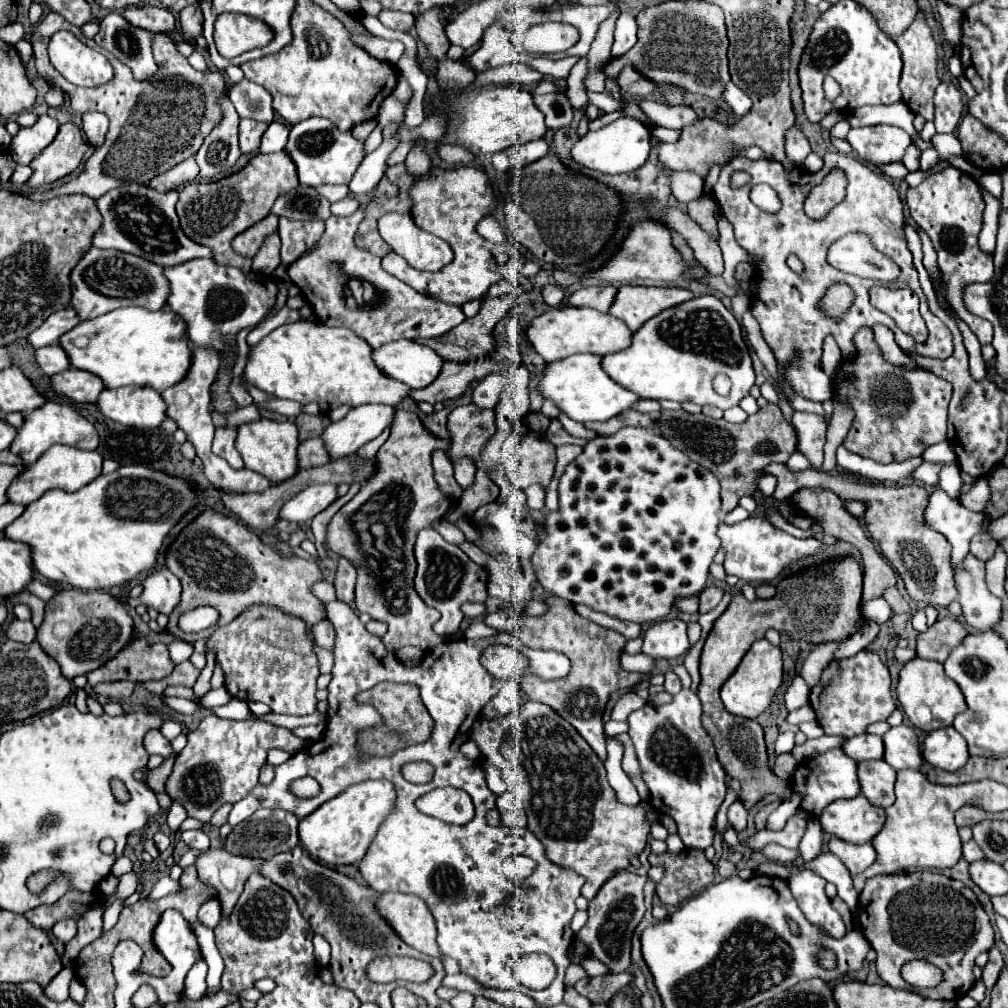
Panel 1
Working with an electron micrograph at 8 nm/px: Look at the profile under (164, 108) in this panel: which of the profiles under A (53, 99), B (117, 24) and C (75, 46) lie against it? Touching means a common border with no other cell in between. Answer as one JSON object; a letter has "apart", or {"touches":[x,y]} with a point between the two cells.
{"A":{"touches":[60,89]},"B":{"touches":[130,68]},"C":{"touches":[86,45]}}

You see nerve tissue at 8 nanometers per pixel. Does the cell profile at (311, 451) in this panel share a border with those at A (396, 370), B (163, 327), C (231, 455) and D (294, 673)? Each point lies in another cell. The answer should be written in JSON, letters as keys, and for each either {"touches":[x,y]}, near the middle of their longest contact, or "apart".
{"A":"apart","B":"apart","C":"apart","D":"apart"}

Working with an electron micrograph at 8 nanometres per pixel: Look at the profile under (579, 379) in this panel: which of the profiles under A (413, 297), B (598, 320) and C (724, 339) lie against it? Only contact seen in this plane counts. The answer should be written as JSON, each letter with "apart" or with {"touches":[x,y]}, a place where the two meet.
{"A":"apart","B":{"touches":[574,353]},"C":{"touches":[615,381]}}

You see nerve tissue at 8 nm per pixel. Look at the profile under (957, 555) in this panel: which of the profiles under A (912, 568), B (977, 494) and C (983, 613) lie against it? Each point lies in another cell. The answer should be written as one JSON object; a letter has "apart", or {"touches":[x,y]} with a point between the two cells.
{"A":{"touches":[939,532]},"B":{"touches":[970,509]},"C":{"touches":[962,562]}}

